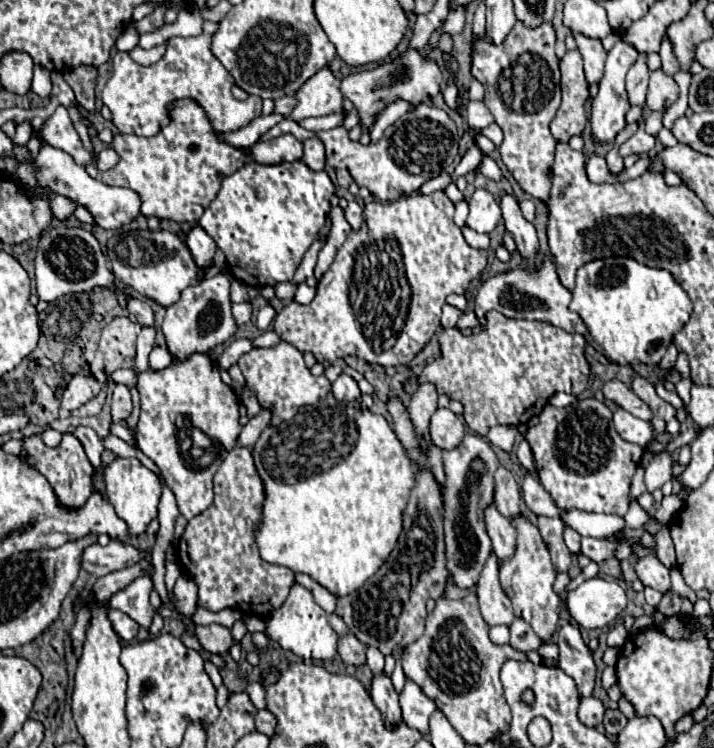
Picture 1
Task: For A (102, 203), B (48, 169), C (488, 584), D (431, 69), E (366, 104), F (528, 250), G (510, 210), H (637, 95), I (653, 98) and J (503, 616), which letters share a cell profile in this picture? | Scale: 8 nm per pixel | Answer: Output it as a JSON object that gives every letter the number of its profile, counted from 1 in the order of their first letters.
{"A":1,"B":1,"C":2,"D":3,"E":3,"F":4,"G":4,"H":5,"I":6,"J":2}

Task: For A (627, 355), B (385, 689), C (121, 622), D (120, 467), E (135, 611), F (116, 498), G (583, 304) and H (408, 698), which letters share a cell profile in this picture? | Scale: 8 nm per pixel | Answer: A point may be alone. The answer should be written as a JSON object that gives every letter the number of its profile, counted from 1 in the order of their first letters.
{"A":1,"B":2,"C":3,"D":4,"E":5,"F":4,"G":1,"H":6}

